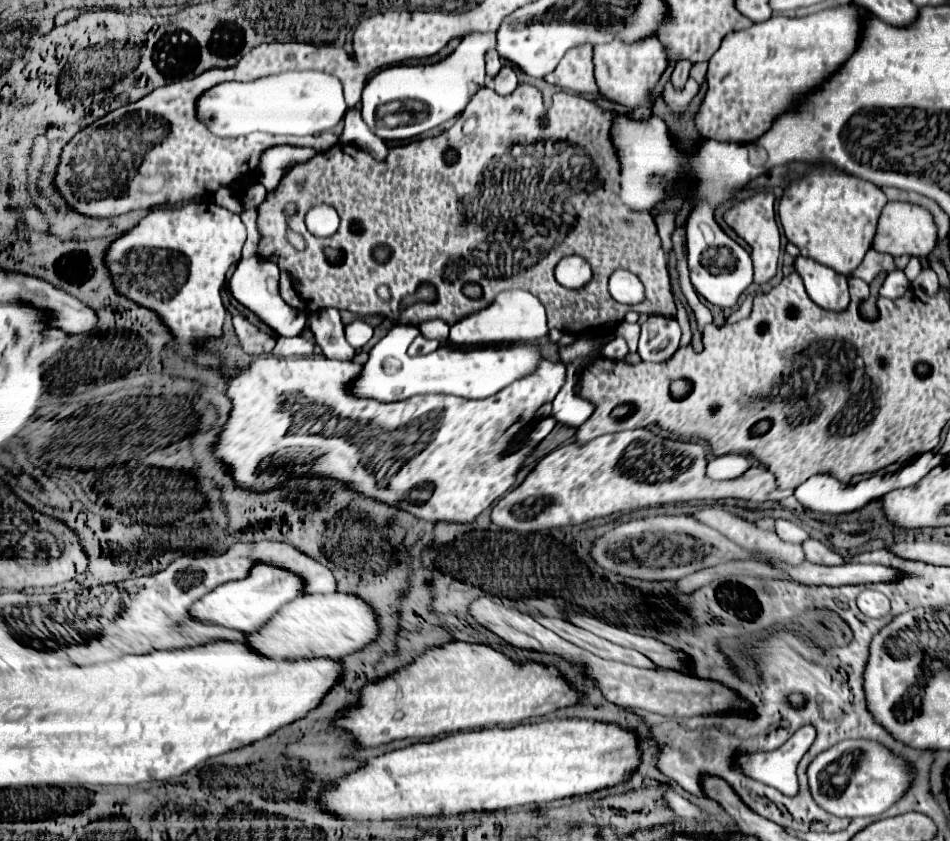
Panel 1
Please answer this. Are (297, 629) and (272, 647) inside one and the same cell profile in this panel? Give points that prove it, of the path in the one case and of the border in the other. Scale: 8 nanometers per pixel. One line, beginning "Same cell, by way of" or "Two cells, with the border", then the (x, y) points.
Same cell, by way of (286, 639)

